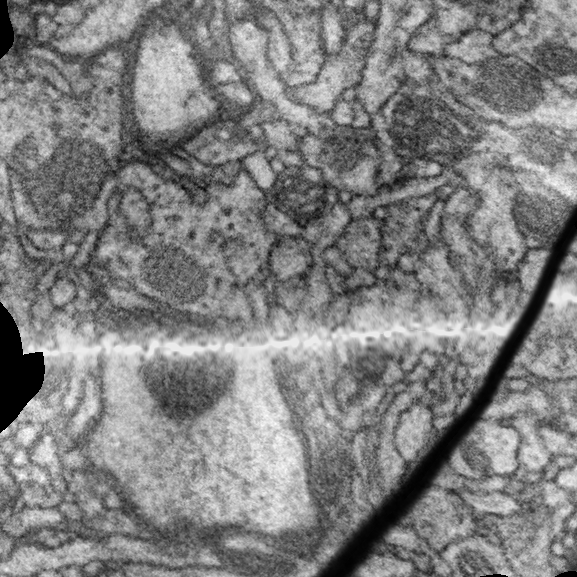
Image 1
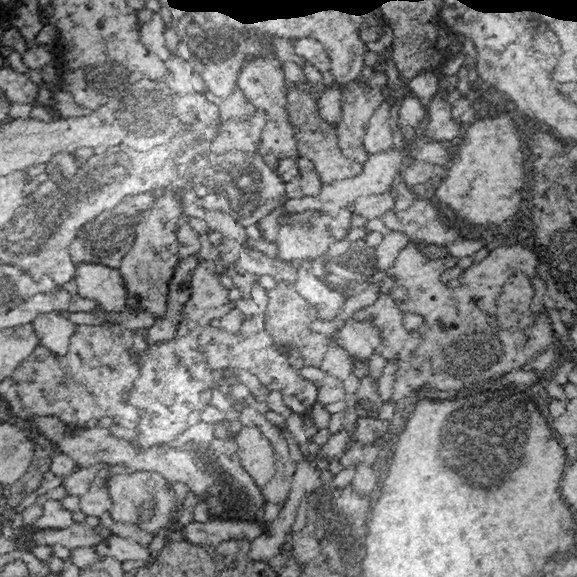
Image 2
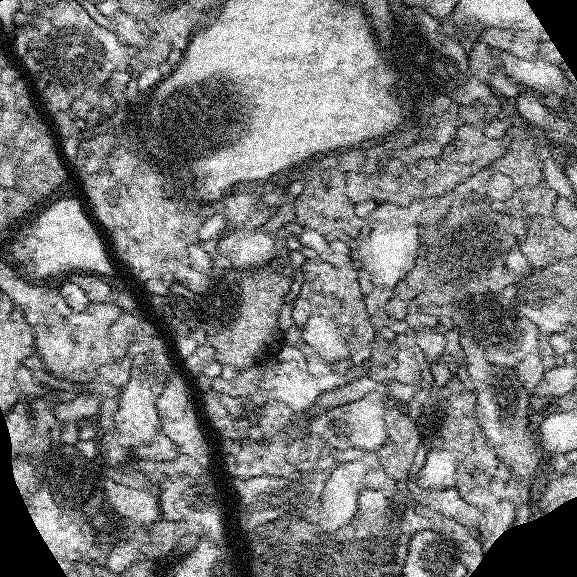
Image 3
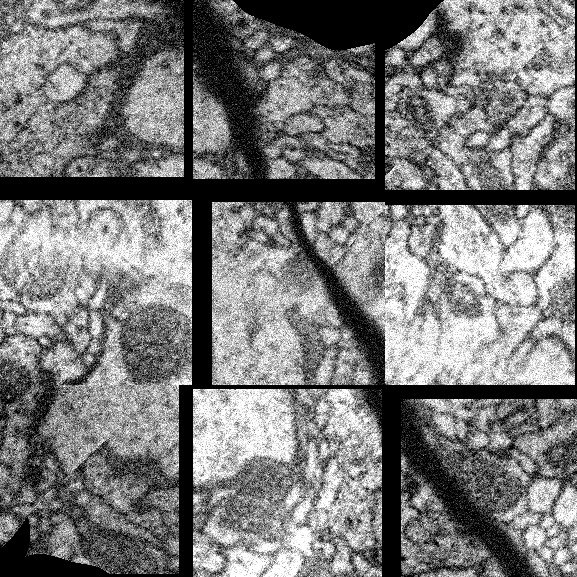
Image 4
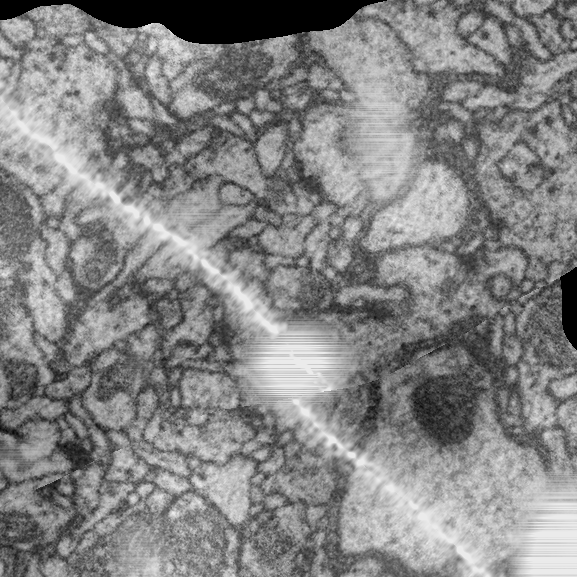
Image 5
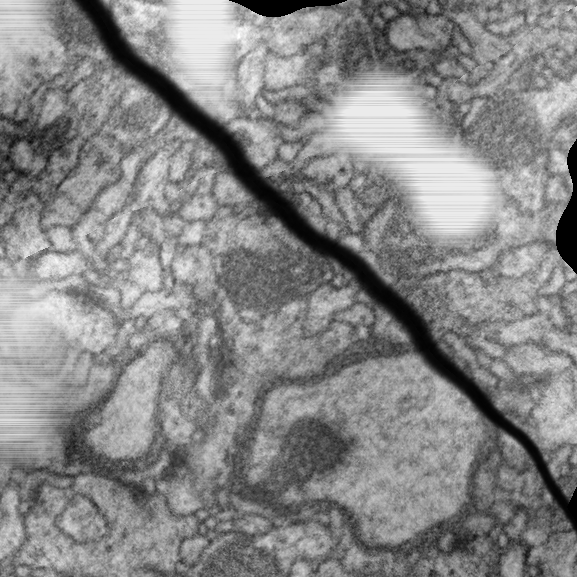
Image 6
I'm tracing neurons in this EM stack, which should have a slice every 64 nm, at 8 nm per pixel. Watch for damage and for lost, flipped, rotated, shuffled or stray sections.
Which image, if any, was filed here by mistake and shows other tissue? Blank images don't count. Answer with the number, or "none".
none

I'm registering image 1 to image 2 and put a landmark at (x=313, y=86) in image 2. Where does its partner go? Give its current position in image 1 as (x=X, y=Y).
(x=348, y=15)

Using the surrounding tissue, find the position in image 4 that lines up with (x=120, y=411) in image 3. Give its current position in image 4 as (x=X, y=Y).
(x=268, y=89)

